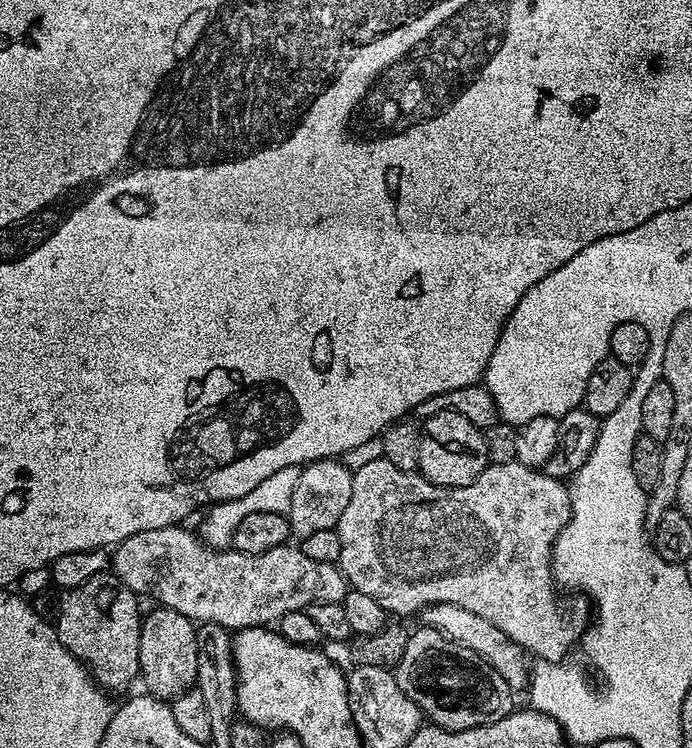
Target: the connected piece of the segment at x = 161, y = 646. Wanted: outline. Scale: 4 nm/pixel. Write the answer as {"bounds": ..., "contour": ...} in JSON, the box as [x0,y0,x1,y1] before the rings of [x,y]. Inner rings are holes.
{"bounds":[138,606,198,702],"contour":[[[163,606],[153,607],[153,612],[143,617],[140,622],[138,638],[139,679],[149,693],[159,700],[169,702],[189,691],[196,683],[198,674],[198,646],[196,645],[197,625],[186,614],[170,610]]]}

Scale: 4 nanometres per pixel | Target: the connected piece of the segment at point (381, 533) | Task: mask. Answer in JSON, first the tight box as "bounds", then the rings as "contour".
{"bounds":[335,458,590,662],"contour":[[[381,458],[370,462],[367,466],[355,469],[352,473],[350,502],[346,505],[346,510],[342,510],[342,518],[335,527],[338,538],[342,542],[342,554],[338,567],[355,591],[374,598],[374,602],[378,602],[378,606],[382,606],[384,611],[393,617],[404,618],[400,616],[408,616],[411,612],[419,613],[430,604],[462,606],[462,610],[471,610],[472,613],[479,614],[481,618],[486,618],[486,622],[498,626],[498,630],[502,630],[502,634],[509,636],[519,648],[524,649],[525,653],[532,655],[533,652],[537,661],[560,662],[567,657],[564,655],[575,644],[577,647],[578,641],[583,637],[590,623],[589,605],[587,603],[584,603],[585,605],[560,604],[552,578],[552,547],[558,534],[571,517],[572,511],[565,481],[548,476],[544,470],[527,468],[516,459],[505,464],[489,463],[488,467],[482,470],[482,474],[478,474],[478,478],[470,482],[470,486],[443,488],[437,484],[431,484],[425,476],[420,475],[419,471],[407,472],[394,466],[394,463],[385,458]]]}

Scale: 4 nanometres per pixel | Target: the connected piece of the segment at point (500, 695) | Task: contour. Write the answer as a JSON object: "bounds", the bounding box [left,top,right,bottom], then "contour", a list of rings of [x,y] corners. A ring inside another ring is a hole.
{"bounds":[394,627,510,732],"contour":[[[417,627],[417,632],[413,631],[406,642],[406,654],[402,654],[402,662],[394,670],[394,675],[402,694],[406,694],[410,699],[419,702],[421,713],[431,723],[440,728],[445,728],[447,732],[461,732],[474,726],[483,724],[493,724],[498,722],[500,717],[509,711],[508,696],[510,689],[508,684],[484,660],[480,659],[476,653],[471,652],[469,648],[464,648],[460,644],[455,644],[453,640],[445,640],[444,636],[438,630]],[[424,684],[428,688],[436,691],[436,700],[423,700]]]}

